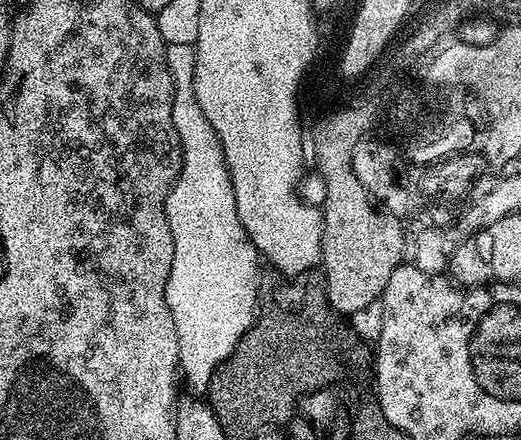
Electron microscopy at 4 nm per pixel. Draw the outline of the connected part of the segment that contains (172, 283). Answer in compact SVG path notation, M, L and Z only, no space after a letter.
M167 44L167 63L173 80L173 128L177 128L177 136L183 153L181 172L173 184L173 188L167 197L167 219L169 228L173 232L173 268L169 272L169 280L165 288L165 296L169 304L169 312L173 312L173 324L177 328L179 337L179 368L181 378L187 381L187 386L192 395L203 396L207 393L207 387L211 384L211 378L215 375L215 369L235 350L235 345L243 341L243 335L251 329L257 317L257 303L261 298L261 273L259 274L259 262L261 255L251 242L251 237L245 232L241 220L237 216L237 196L233 192L233 184L229 176L229 168L225 164L225 152L221 148L221 140L217 140L217 132L213 132L213 124L209 124L205 112L201 112L201 104L197 104L197 96L193 92L193 76L195 75L195 48L189 44Z

